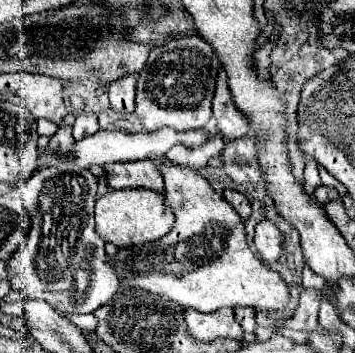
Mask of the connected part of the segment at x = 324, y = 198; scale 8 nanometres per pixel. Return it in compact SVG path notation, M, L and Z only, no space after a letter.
M321 184L321 186L315 190L315 198L317 198L319 202L327 204L327 202L339 198L339 192L337 192L335 188L329 188L329 186L323 186L323 184Z

